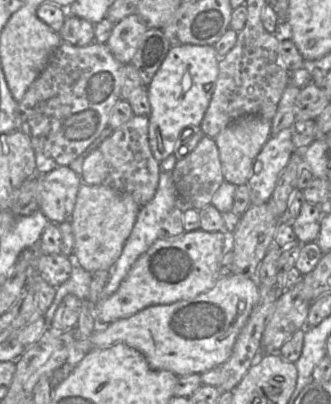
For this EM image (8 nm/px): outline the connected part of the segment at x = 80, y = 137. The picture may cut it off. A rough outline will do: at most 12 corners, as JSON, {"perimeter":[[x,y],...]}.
{"perimeter":[[62,41],[18,102],[34,152],[69,166],[108,127],[122,66]]}

